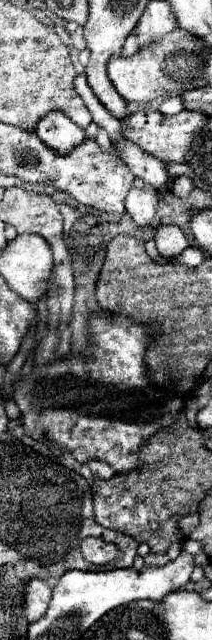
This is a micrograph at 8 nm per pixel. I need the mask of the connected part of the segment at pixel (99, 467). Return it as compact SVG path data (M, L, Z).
M91 459L91 461L89 461L89 469L91 469L95 475L101 475L103 479L109 479L109 477L115 475L115 471L113 471L113 467L111 467L109 463L98 461L97 459Z

